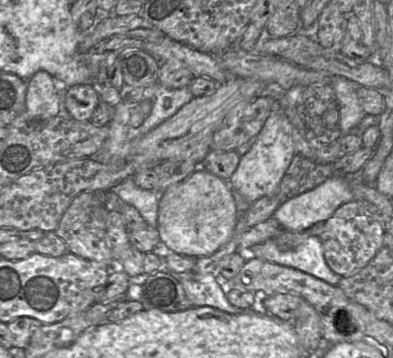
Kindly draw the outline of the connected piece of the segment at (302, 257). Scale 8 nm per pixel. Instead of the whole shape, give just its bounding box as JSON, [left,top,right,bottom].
[236,237,343,285]

